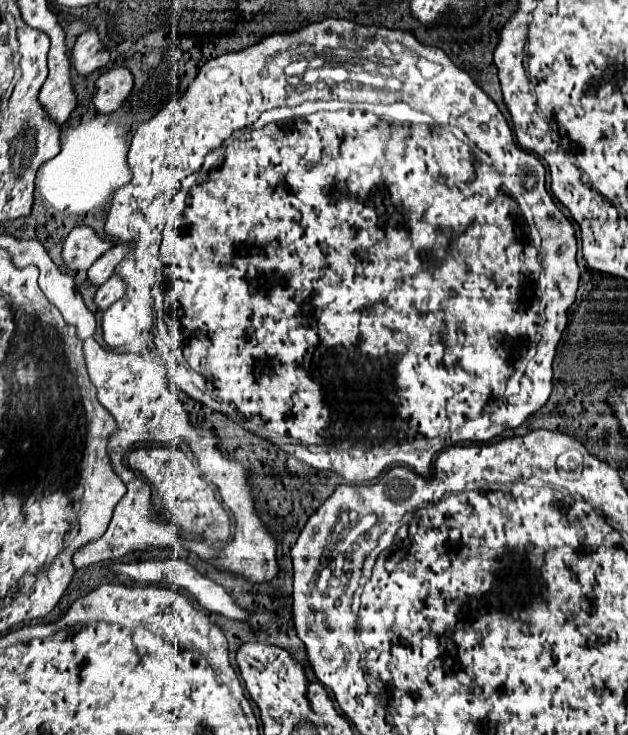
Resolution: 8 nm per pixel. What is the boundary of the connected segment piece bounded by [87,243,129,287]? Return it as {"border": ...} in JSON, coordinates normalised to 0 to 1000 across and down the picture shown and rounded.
{"border":[[[193,331],[193,333],[177,336],[167,347],[161,347],[161,350],[142,363],[142,369],[139,369],[145,385],[154,388],[154,390],[164,388],[164,385],[180,374],[180,366],[186,363],[186,358],[189,358],[202,344],[205,344],[205,336]]]}

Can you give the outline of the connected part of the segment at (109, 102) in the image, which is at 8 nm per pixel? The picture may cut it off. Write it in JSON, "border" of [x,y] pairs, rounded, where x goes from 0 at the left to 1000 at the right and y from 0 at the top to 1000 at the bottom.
{"border":[[[183,91],[154,107],[154,124],[148,140],[158,154],[186,151],[212,121],[212,99],[199,91]]]}

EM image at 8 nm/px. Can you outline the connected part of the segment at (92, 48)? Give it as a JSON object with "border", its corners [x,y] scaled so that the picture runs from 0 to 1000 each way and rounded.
{"border":[[[139,39],[126,48],[113,69],[113,83],[126,102],[142,102],[148,94],[167,91],[174,86],[174,69],[161,61],[154,39]]]}

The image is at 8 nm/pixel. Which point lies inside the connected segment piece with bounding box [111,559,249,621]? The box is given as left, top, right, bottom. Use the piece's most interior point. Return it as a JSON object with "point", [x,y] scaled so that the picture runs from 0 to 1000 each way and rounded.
{"point":[339,812]}

